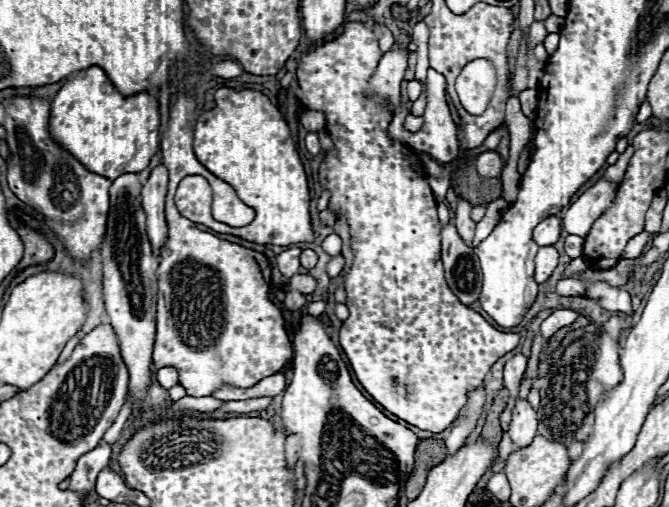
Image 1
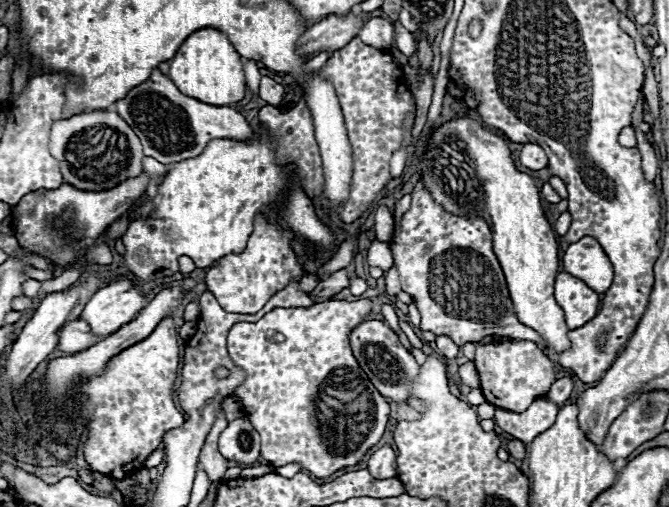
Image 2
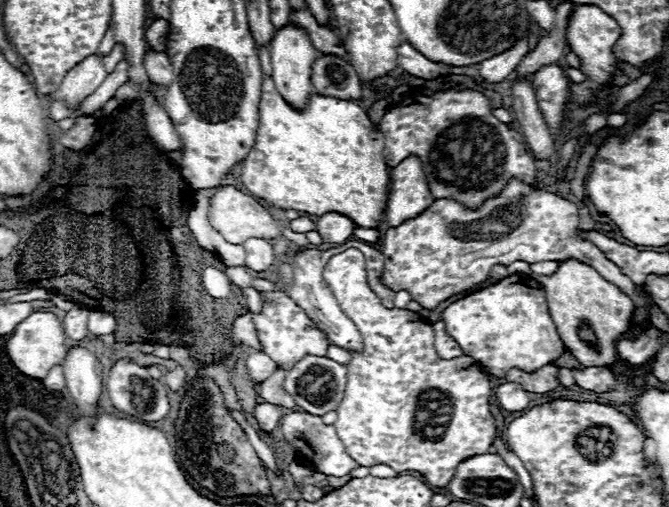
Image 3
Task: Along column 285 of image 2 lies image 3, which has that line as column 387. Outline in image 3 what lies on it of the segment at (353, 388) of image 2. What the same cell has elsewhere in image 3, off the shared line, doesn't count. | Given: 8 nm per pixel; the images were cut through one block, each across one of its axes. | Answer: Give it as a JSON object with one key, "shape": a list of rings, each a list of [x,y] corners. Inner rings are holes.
{"shape":[[[356,248],[336,254],[324,268],[324,280],[334,290],[334,296],[346,316],[358,326],[364,350],[354,352],[348,368],[348,382],[344,400],[338,406],[338,418],[334,422],[336,434],[346,446],[346,452],[360,466],[386,464],[396,472],[414,470],[426,478],[430,486],[444,488],[460,460],[484,454],[492,446],[496,424],[490,414],[490,376],[470,356],[444,360],[434,350],[434,330],[424,318],[410,310],[386,308],[380,298],[366,284],[366,260]]]}

